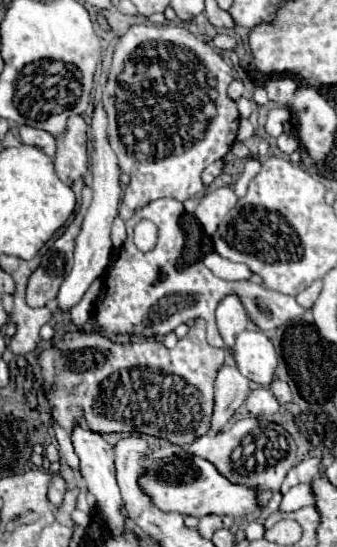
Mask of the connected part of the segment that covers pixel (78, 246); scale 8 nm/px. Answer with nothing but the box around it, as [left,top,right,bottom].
[57,102,121,310]

